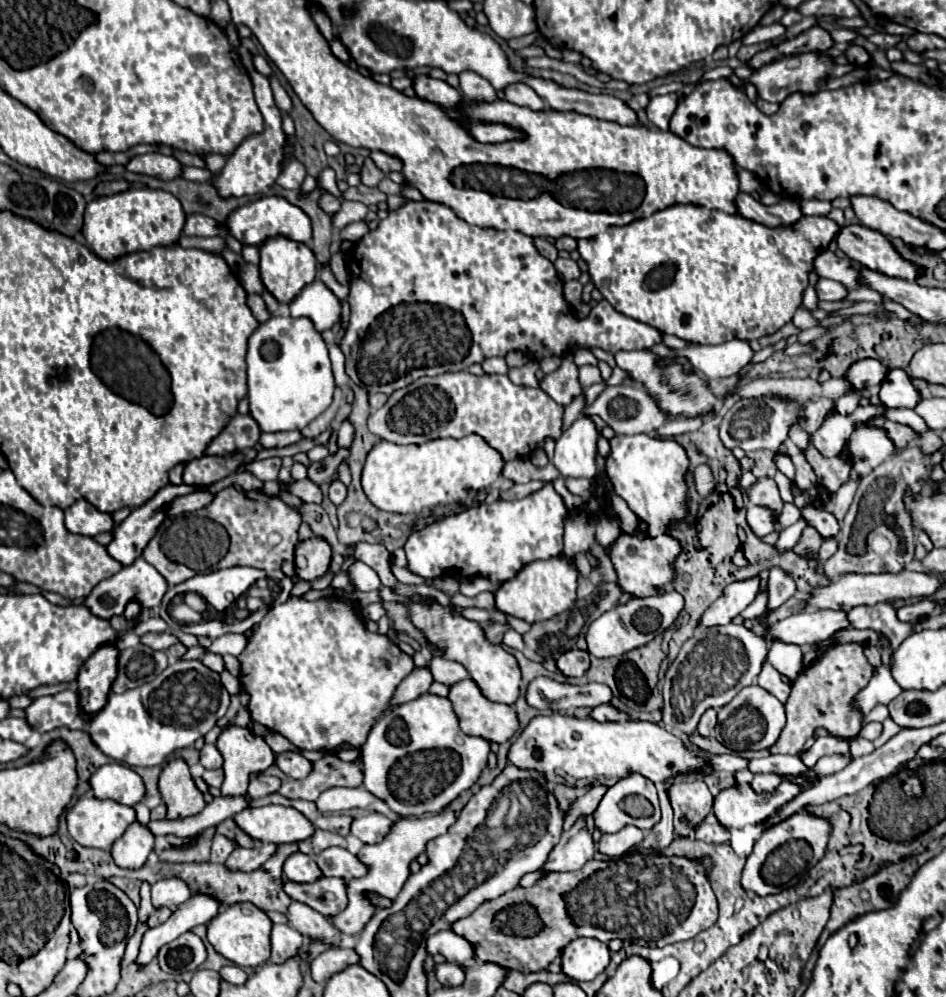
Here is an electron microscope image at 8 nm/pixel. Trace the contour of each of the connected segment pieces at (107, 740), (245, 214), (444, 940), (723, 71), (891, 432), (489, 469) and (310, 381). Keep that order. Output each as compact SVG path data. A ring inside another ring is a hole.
M176 660L152 682L122 694L110 692L106 706L88 722L98 748L128 766L158 766L178 748L192 746L226 714L230 694L220 676L200 660Z
M264 196L246 206L236 208L228 216L226 226L228 226L228 232L236 240L240 240L242 244L254 244L254 246L260 246L270 236L288 236L290 240L304 242L304 244L308 244L312 240L312 222L310 222L308 214L302 208L290 204L282 196Z
M440 930L426 940L428 954L442 954L448 962L462 964L474 956L472 944L468 944L462 936L456 936L452 930Z
M720 66L712 70L707 71L703 76L696 82L700 84L709 80L719 80L720 78L729 78L733 74L733 69L729 66Z
M886 416L870 418L870 420L868 420L868 422L864 422L864 424L874 426L874 428L882 428L882 430L888 434L888 438L892 440L892 444L894 444L896 448L904 448L906 444L914 442L914 440L920 436L920 434L918 434L916 430L912 430L910 426L904 426L904 424L892 422L892 420L888 420Z
M476 434L460 440L430 440L424 444L392 444L380 440L366 456L362 470L362 488L368 500L384 510L398 514L420 514L466 500L470 492L488 488L500 476L504 460L494 448L488 448Z
M272 316L268 322L260 324L260 328L248 340L248 400L250 400L250 416L258 422L262 432L284 432L284 430L302 430L306 428L318 414L322 414L332 404L334 392L334 376L330 368L328 348L322 336L312 328L308 318L290 318L290 316ZM276 344L278 354L272 358L264 356L264 346Z

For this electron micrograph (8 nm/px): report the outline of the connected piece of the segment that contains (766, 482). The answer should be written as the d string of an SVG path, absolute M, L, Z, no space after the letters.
M758 478L748 490L748 500L752 504L760 504L760 506L768 506L772 508L776 514L780 514L782 508L782 500L780 500L780 492L778 486L772 478Z

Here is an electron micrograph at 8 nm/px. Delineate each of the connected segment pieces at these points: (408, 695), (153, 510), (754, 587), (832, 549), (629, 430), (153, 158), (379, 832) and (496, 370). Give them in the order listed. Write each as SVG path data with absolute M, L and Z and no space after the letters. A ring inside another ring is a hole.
M428 666L424 668L414 668L400 684L400 688L396 688L396 696L392 698L392 704L390 708L398 706L398 704L404 704L404 702L410 702L410 700L416 700L418 696L426 694L430 684L432 684L432 672Z
M168 484L160 492L156 492L156 496L148 500L148 504L136 508L124 522L120 522L112 530L112 542L106 546L108 554L122 566L132 564L142 554L150 538L156 534L156 528L162 524L164 508L168 506L168 502L192 490L194 488L186 484Z
M752 576L748 580L732 582L724 588L722 596L704 612L700 624L702 626L722 626L732 622L734 616L738 616L758 594L760 588L760 576Z
M824 540L822 548L818 550L818 556L820 556L820 560L830 560L836 554L836 550L838 550L838 542L836 540Z
M606 386L606 390L586 406L586 414L600 416L616 434L654 434L666 416L640 386Z
M158 152L152 154L142 154L142 156L134 156L126 162L126 170L128 172L136 172L136 174L148 174L160 180L174 180L180 176L180 162L172 156L162 156Z
M372 812L368 816L358 816L352 822L352 834L360 838L364 844L378 844L392 826L392 820L380 812Z
M496 356L496 358L488 358L482 362L482 370L486 374L508 374L508 364L504 358Z

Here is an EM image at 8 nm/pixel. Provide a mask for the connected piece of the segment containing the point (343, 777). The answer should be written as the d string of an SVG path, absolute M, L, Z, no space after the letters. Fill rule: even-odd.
M324 754L312 762L312 770L302 780L284 780L280 794L286 798L318 800L318 796L334 786L362 786L362 766L358 762L344 762L334 754Z

